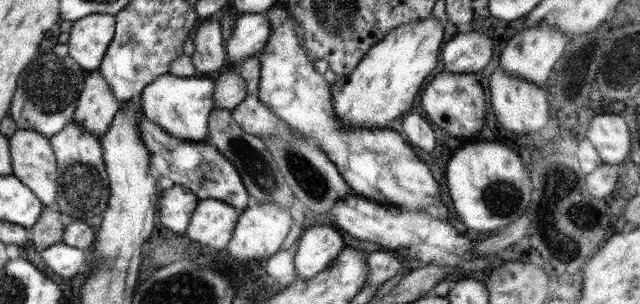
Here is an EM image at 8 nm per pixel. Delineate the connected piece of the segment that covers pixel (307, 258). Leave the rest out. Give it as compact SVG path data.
M311 226L309 227L302 237L299 238L298 249L293 256L293 263L297 278L302 280L308 280L313 278L316 274L319 274L322 270L325 270L332 264L334 257L338 256L338 252L342 251L345 247L342 242L340 232L334 228L328 228L328 226Z

